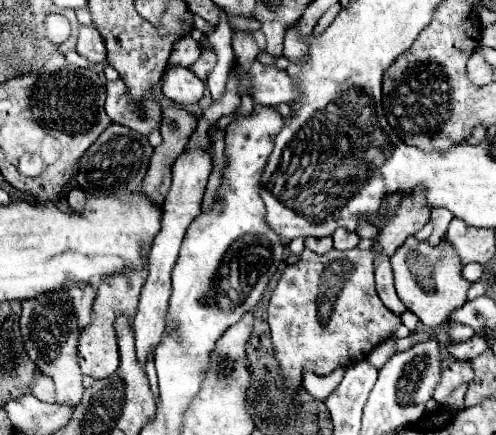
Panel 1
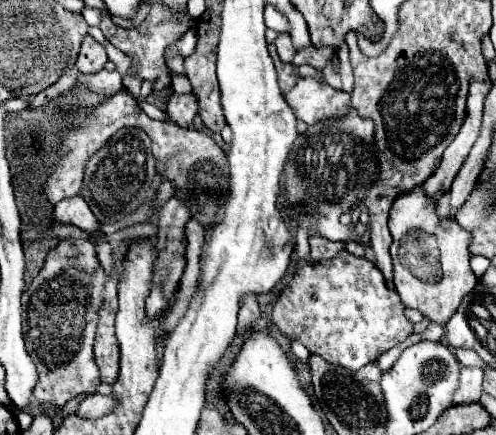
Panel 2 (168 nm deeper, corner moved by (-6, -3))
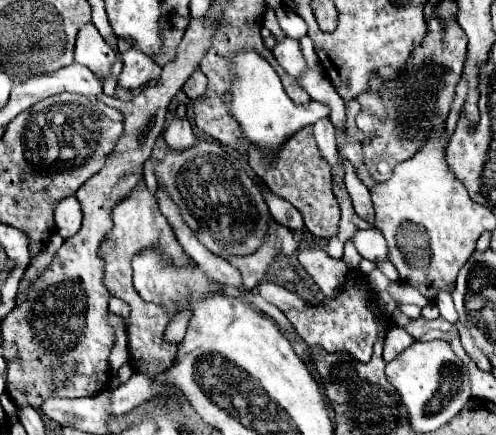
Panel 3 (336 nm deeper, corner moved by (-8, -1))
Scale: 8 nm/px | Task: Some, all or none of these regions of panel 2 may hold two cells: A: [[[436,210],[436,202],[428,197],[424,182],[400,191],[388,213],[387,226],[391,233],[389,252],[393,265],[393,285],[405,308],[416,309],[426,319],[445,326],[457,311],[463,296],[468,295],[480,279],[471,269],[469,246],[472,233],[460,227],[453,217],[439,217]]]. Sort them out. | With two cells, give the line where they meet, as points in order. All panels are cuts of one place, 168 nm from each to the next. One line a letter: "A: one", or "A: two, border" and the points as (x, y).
A: one

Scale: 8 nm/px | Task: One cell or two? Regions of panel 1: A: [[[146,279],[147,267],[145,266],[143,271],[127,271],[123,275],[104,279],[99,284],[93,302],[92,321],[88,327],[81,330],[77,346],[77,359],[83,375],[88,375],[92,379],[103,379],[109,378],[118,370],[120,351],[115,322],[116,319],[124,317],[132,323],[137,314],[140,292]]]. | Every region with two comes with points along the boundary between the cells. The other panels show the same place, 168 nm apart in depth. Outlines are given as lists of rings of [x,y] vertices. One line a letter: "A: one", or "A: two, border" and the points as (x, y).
A: one

